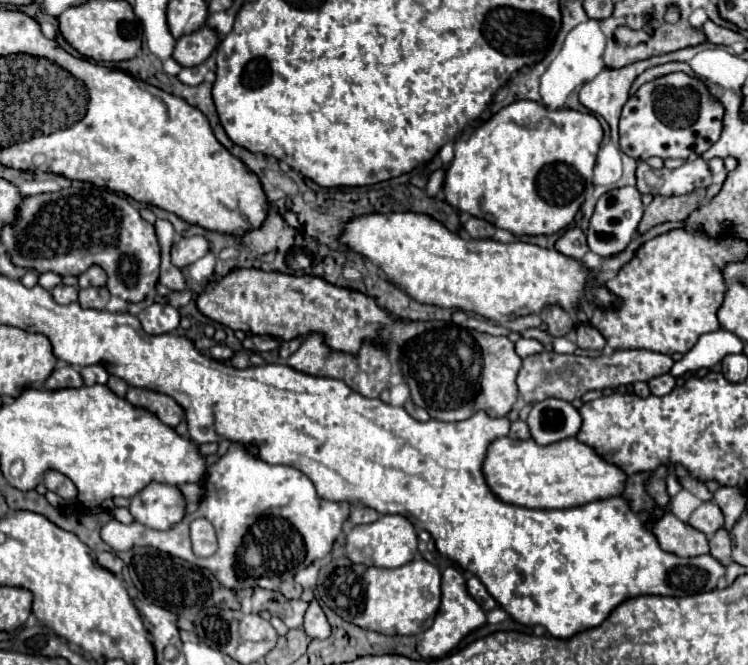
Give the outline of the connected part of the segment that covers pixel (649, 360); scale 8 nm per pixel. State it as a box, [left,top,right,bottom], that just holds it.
[518,350,674,404]

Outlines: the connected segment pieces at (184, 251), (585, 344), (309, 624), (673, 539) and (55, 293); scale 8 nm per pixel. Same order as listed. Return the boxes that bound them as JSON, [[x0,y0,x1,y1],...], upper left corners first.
[[172,236,210,266],[576,324,606,350],[304,600,330,638],[650,512,708,556],[52,284,78,304]]

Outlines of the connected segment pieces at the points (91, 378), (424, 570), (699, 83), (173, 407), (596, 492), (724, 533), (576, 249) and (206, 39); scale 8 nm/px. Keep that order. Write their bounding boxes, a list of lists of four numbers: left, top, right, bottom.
[[82,364,108,386],[316,556,440,636],[620,72,722,160],[126,388,184,428],[484,436,628,510],[710,528,732,564],[556,228,588,260],[174,28,218,66]]

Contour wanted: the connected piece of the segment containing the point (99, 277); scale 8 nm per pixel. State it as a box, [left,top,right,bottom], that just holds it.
[78,266,106,288]

